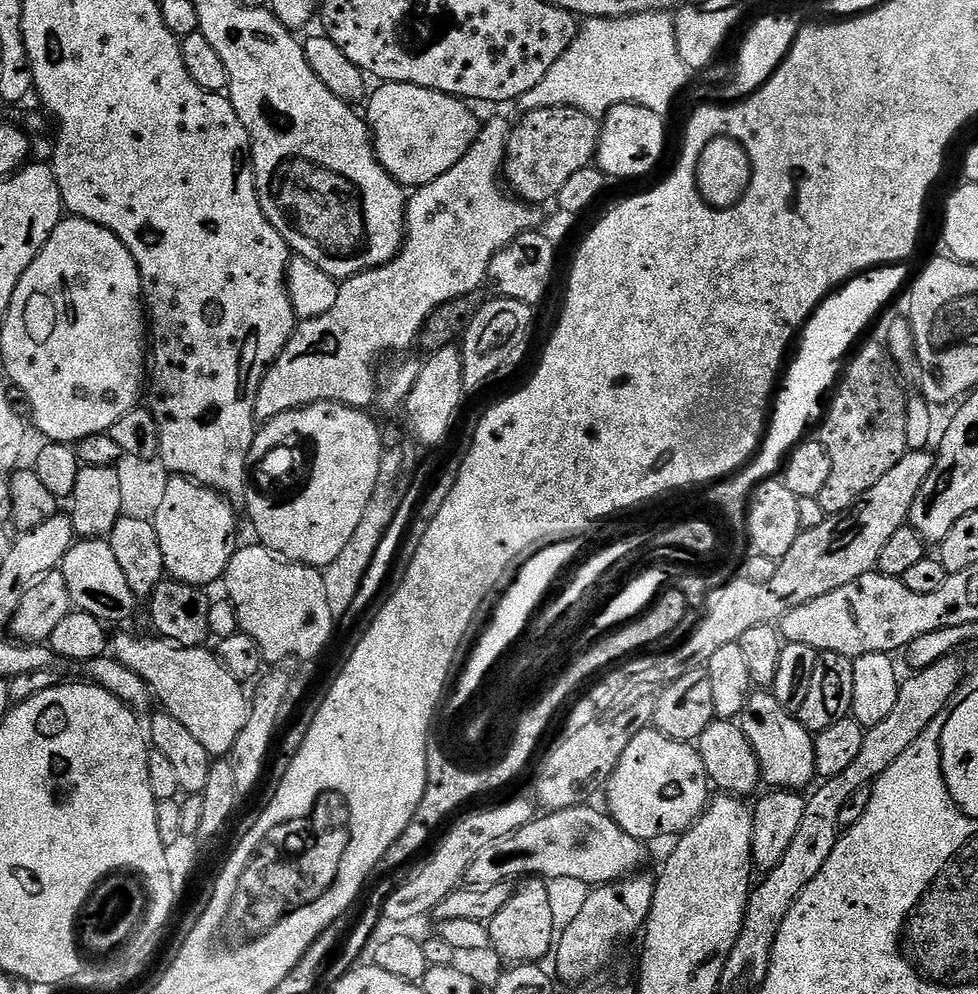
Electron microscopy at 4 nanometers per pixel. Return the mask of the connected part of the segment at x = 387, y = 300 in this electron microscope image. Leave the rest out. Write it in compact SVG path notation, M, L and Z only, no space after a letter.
M485 119L475 142L470 150L466 150L466 154L462 154L460 161L446 170L442 178L434 178L434 182L415 189L407 197L404 213L406 231L398 255L381 268L349 276L340 284L338 302L334 302L334 306L330 306L326 314L297 323L282 354L278 354L278 358L262 378L254 402L257 421L267 422L292 408L305 408L308 404L331 400L335 404L349 404L352 408L371 409L371 404L373 407L378 396L376 359L383 352L404 352L411 344L415 345L435 308L479 289L488 279L488 267L494 254L514 242L514 238L518 238L523 232L539 225L536 224L540 220L536 213L539 211L509 195L498 179L504 170L504 151L508 149L509 131L510 124L506 121Z

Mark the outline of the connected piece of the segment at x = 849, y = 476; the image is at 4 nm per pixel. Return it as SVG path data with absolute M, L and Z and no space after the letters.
M883 343L863 344L859 345L860 353L858 348L855 355L847 361L848 369L845 372L843 369L839 377L838 387L831 397L832 405L830 400L822 416L824 425L818 433L820 444L826 454L830 454L830 479L826 481L826 486L822 486L818 497L825 517L844 515L862 498L862 494L866 494L866 490L870 490L870 486L875 486L888 471L894 470L894 466L898 466L898 462L902 462L902 458L910 451L906 442L908 399L899 378L896 377L898 365Z

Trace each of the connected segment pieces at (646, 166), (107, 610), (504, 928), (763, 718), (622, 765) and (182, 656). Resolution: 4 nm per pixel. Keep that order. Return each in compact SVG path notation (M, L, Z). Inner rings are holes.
M614 106L602 118L595 167L599 168L605 177L617 176L620 180L632 180L635 176L646 175L664 156L664 123L665 117L654 114L654 110L646 110L646 106Z
M77 539L64 556L62 571L72 603L79 611L103 620L108 626L131 618L138 597L130 590L126 574L122 574L122 566L118 566L118 558L114 558L114 550L108 545L107 539Z
M528 878L521 884L524 885L520 889L515 889L514 894L510 896L502 910L499 910L498 914L487 922L491 951L493 953L496 951L505 960L505 965L508 966L544 962L547 956L549 959L550 953L553 951L558 939L558 925L554 922L553 911L550 908L550 898L547 897L547 883L540 878Z
M756 690L749 696L738 723L750 746L754 746L754 754L758 758L760 767L760 779L769 789L772 790L804 790L811 780L817 779L816 763L814 762L814 746L816 741L813 733L809 732L806 726L793 713L782 710L778 698L774 698L771 690Z
M654 726L643 728L634 738L630 738L630 746L622 754L618 766L609 776L606 785L608 791L607 811L616 825L626 834L641 842L656 840L659 836L679 837L708 807L710 799L710 781L706 774L706 766L702 766L699 751L691 743L666 738Z
M113 635L110 640L111 655L146 681L149 693L155 699L156 696L160 699L159 707L178 718L178 722L182 722L182 726L186 726L186 730L190 730L190 734L194 734L194 738L198 738L198 742L206 746L213 758L227 757L234 742L238 742L238 734L242 734L242 726L246 726L248 721L250 700L247 695L244 697L245 685L236 680L230 670L224 668L215 651L207 652L207 647L181 648L163 638L151 639L135 640L132 636Z

